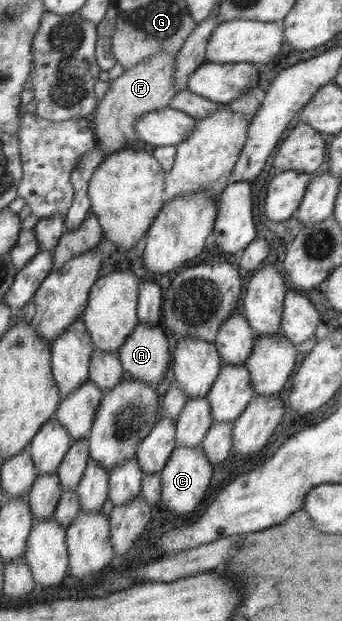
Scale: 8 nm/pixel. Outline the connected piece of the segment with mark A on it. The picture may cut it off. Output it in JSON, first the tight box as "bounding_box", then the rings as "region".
{"bounding_box":[118,322,169,388],"region":[[[137,322],[118,349],[123,372],[135,381],[156,388],[169,367],[167,337],[159,323]]]}

